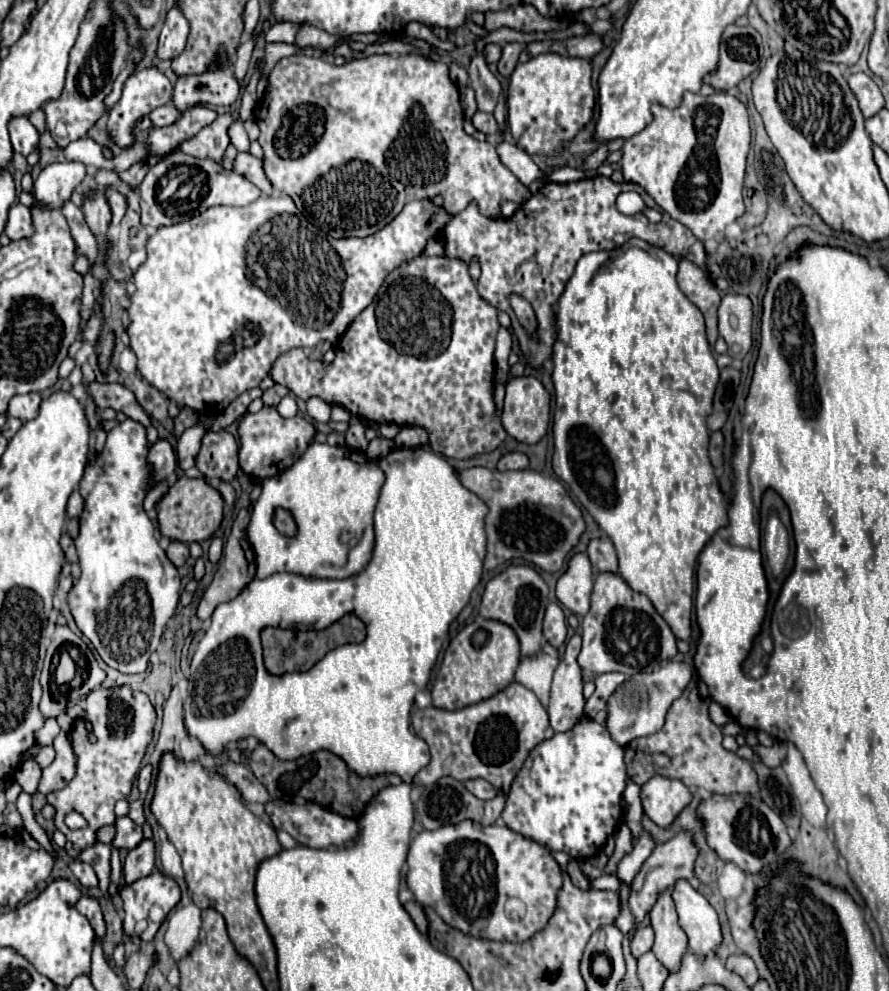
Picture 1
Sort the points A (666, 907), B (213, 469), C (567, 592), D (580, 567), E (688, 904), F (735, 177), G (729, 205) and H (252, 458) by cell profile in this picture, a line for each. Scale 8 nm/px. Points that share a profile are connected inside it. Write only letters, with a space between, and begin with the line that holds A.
A
B
C D
E
F G
H

